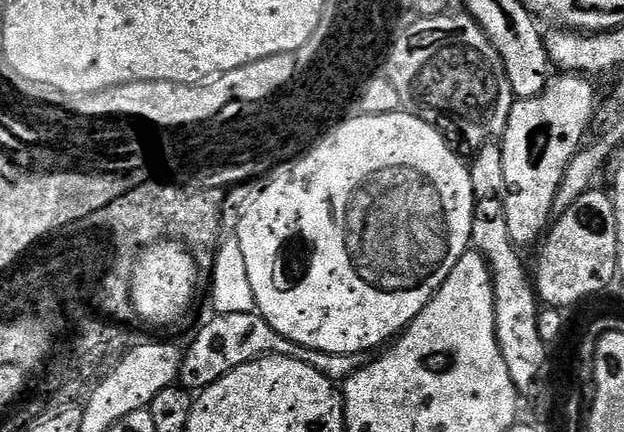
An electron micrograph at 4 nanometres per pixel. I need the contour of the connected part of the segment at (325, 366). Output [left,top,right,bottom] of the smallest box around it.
[179,312,370,392]

